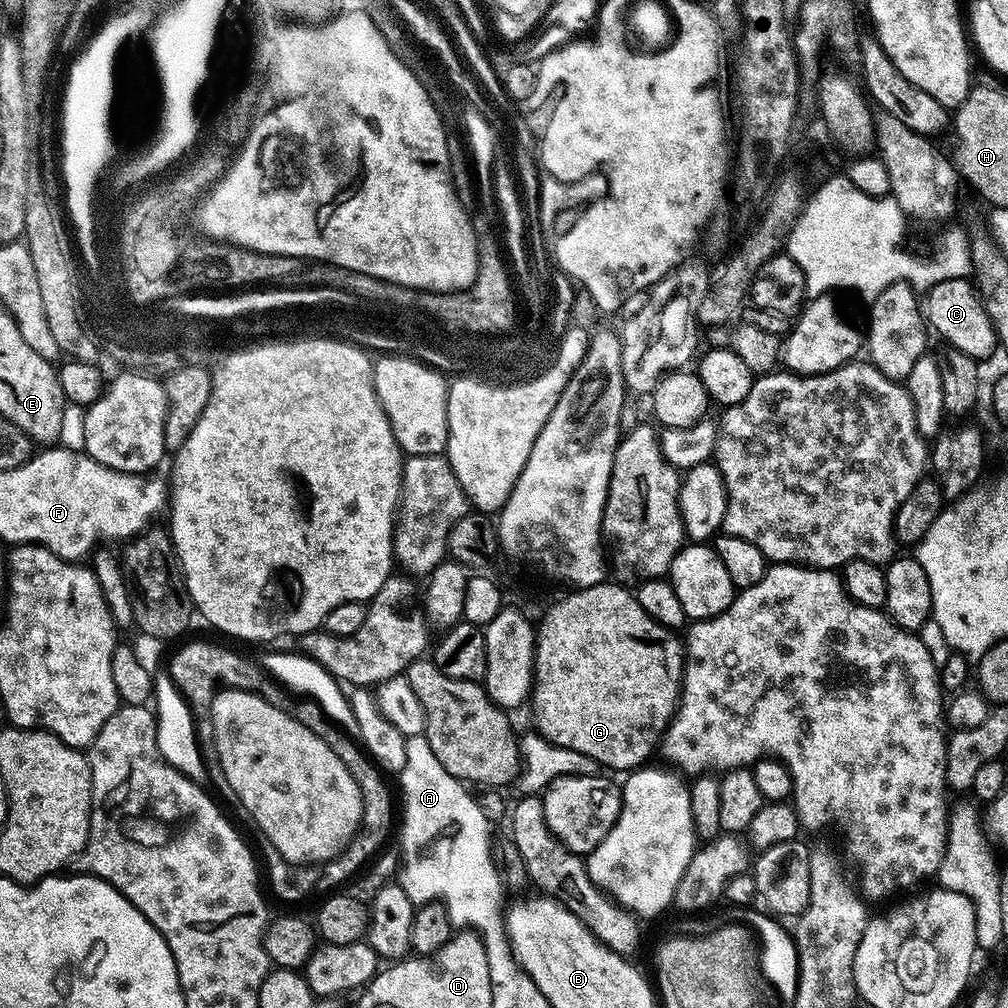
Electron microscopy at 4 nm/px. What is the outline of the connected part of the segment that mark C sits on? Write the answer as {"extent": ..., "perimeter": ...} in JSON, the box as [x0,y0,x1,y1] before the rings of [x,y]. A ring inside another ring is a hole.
{"extent":[926,278,997,362],"perimeter":[[[945,278],[927,289],[926,320],[935,335],[937,332],[942,339],[948,340],[946,342],[948,348],[957,348],[959,352],[971,356],[973,360],[984,362],[992,351],[997,351],[996,331],[973,285],[965,280]]]}

